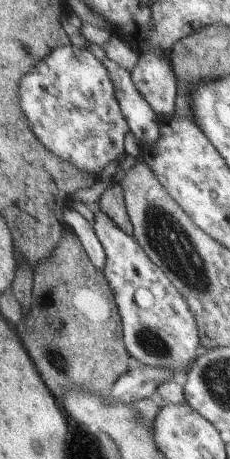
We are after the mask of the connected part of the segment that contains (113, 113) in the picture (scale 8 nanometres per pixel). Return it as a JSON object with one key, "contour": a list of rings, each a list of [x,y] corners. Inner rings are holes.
{"contour":[[[59,47],[21,79],[19,89],[23,110],[38,137],[62,159],[88,170],[97,180],[126,151],[124,143],[133,128],[120,107],[109,69],[90,48]]]}

